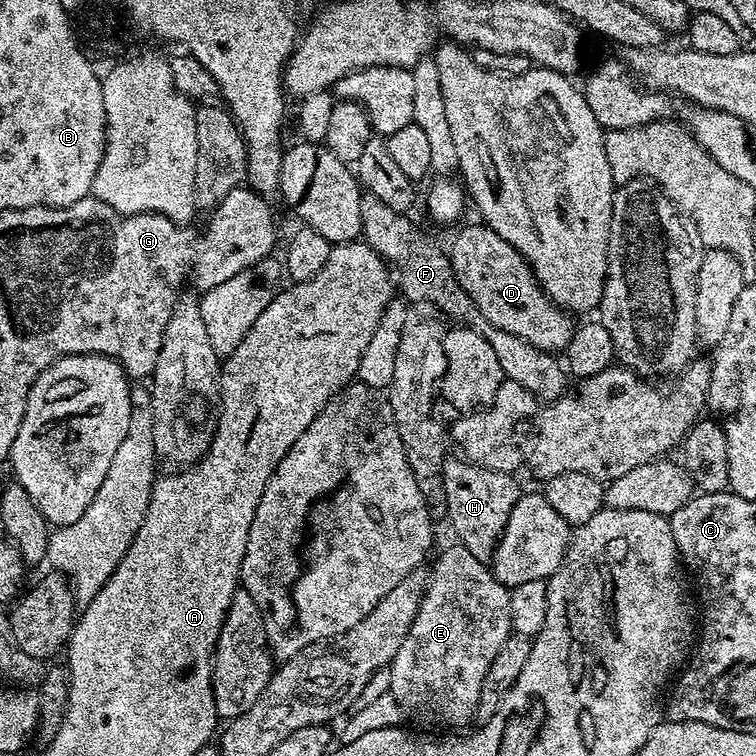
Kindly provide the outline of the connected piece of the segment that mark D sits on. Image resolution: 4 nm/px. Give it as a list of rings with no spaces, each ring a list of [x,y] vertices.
[[[475,223],[466,225],[446,248],[453,278],[472,299],[485,325],[514,334],[539,351],[559,353],[572,337],[573,317],[545,296],[531,267],[508,242],[498,238],[487,224]]]

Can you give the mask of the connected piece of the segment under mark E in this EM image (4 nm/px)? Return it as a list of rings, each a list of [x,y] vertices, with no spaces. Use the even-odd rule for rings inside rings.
[[[448,548],[433,562],[432,573],[427,573],[423,595],[420,596],[420,605],[414,614],[412,624],[386,669],[387,695],[396,705],[399,715],[404,715],[409,720],[409,725],[419,726],[424,730],[452,730],[455,729],[452,728],[455,724],[470,719],[472,712],[474,716],[480,701],[480,690],[486,670],[490,668],[490,662],[494,662],[498,646],[502,646],[502,642],[510,634],[508,594],[509,589],[492,577],[485,563],[474,558],[465,548]]]

